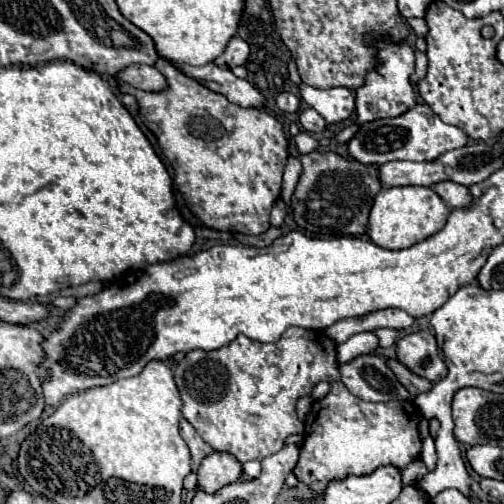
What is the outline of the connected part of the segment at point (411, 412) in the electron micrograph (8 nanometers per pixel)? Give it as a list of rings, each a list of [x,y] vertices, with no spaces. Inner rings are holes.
[[[332,381],[330,391],[324,399],[314,401],[306,423],[304,423],[304,445],[300,451],[300,461],[294,467],[294,475],[306,483],[314,497],[324,497],[324,491],[330,481],[342,481],[348,475],[369,475],[376,467],[396,465],[399,469],[410,465],[414,457],[422,455],[422,439],[418,433],[420,411],[414,401],[386,401],[386,403],[368,403],[352,395],[342,381]]]

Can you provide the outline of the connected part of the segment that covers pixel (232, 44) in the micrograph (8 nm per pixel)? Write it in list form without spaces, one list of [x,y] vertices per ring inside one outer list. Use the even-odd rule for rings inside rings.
[[[234,35],[230,41],[228,41],[228,47],[226,51],[214,61],[220,69],[234,69],[238,65],[244,65],[246,59],[250,55],[250,47],[244,39],[240,39],[238,35]]]

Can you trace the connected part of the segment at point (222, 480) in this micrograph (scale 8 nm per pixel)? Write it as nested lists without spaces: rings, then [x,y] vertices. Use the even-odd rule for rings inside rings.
[[[214,451],[204,457],[198,467],[198,487],[204,491],[218,491],[218,487],[236,483],[242,473],[242,463],[234,455]]]

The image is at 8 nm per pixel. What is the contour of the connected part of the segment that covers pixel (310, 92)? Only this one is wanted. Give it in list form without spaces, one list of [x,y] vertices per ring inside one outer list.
[[[302,83],[300,95],[310,107],[314,107],[326,119],[326,123],[340,123],[348,119],[356,109],[354,95],[346,87],[318,89],[318,87],[310,87]]]

